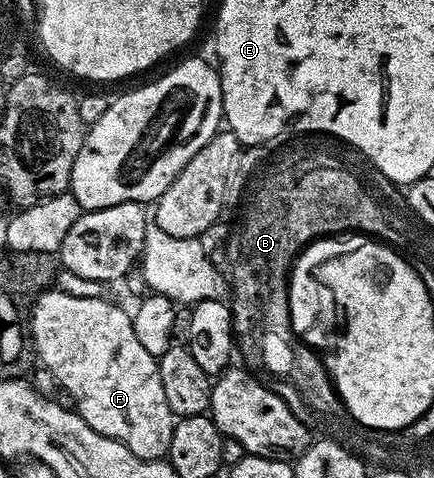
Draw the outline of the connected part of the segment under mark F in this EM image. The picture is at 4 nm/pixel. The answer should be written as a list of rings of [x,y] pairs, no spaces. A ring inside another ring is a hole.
[[[46,291],[33,302],[31,310],[31,321],[33,317],[33,345],[37,348],[37,357],[45,364],[45,369],[69,392],[69,397],[74,401],[76,412],[81,414],[82,419],[99,435],[115,439],[123,443],[137,457],[142,457],[144,461],[156,461],[164,458],[171,447],[171,435],[175,424],[175,416],[167,405],[167,398],[163,393],[163,384],[160,383],[160,371],[157,366],[158,358],[153,357],[139,344],[139,339],[133,330],[133,319],[128,312],[124,313],[117,305],[112,305],[109,301],[100,301],[97,297],[76,297],[73,293],[53,293]]]

